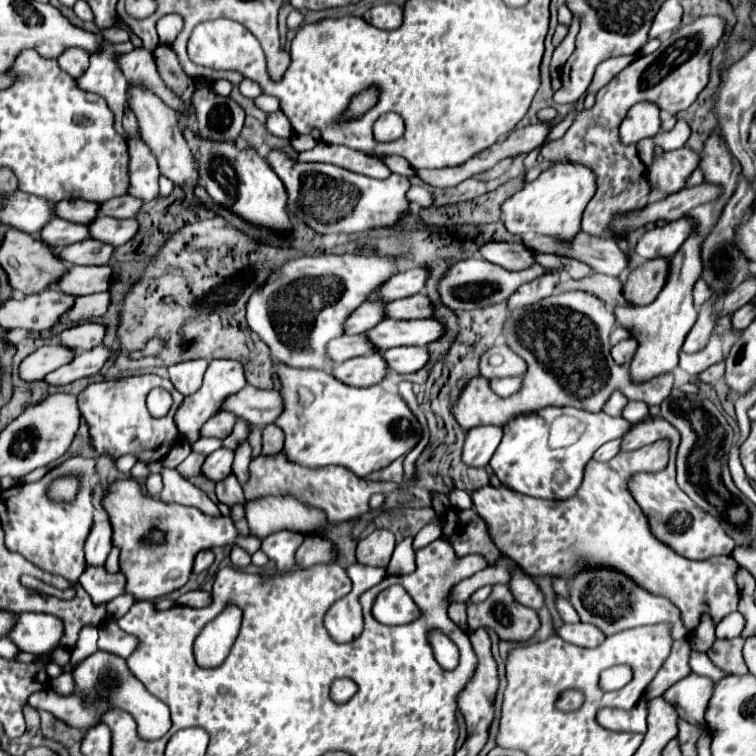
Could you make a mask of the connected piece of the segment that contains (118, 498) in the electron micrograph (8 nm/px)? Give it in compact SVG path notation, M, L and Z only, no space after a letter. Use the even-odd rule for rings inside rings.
M135 478L115 480L105 490L101 504L113 526L113 546L119 548L121 574L127 578L125 594L131 594L135 600L157 600L177 588L183 588L193 572L197 552L213 546L235 544L229 540L241 536L229 516L209 516L199 508L167 504L151 498L143 494L143 488ZM153 530L163 532L161 542L149 540Z

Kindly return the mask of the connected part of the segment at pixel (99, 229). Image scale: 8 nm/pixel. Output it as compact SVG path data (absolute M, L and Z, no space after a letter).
M101 216L97 222L91 222L89 230L93 230L93 238L101 242L109 242L113 246L123 246L135 238L139 232L139 222L135 218L121 220L111 216Z

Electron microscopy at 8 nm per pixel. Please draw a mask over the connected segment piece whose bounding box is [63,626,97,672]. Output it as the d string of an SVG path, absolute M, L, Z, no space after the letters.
M85 626L79 632L79 638L75 642L75 646L71 648L71 660L63 666L63 672L73 672L73 668L87 658L89 654L93 654L97 650L97 626Z

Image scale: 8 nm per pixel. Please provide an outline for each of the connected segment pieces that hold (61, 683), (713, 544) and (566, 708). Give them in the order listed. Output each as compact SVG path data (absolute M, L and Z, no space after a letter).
M61 674L59 678L51 680L51 688L57 690L57 694L71 694L73 692L73 676Z
M651 418L649 422L633 424L627 432L651 432L651 438L667 438L671 442L669 464L665 470L639 472L639 474L633 474L627 482L631 496L641 506L643 514L649 520L649 528L651 528L653 536L689 560L707 560L711 556L731 554L731 550L735 548L733 538L729 538L725 534L725 530L721 528L717 518L713 518L711 514L701 510L697 504L693 504L691 498L685 492L681 492L675 482L675 452L679 446L677 430L669 422L665 422L663 418Z
M565 690L559 694L559 700L557 700L557 708L563 710L563 712L571 712L571 710L577 710L581 708L583 704L583 692L579 690Z

